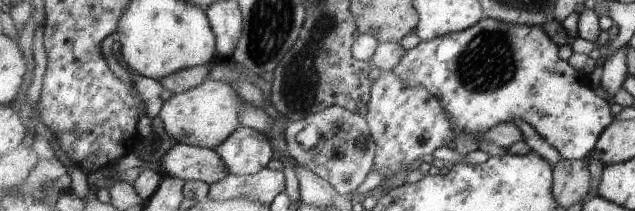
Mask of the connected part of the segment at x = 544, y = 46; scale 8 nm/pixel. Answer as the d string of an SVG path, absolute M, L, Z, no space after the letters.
M487 17L472 28L431 41L422 40L406 51L402 62L392 72L413 86L425 86L433 96L441 98L455 128L455 138L446 147L461 155L477 150L478 139L493 126L520 118L555 148L562 159L586 159L594 152L607 126L615 120L612 104L595 94L589 74L575 70L569 62L561 60L559 46L541 26L508 24Z

